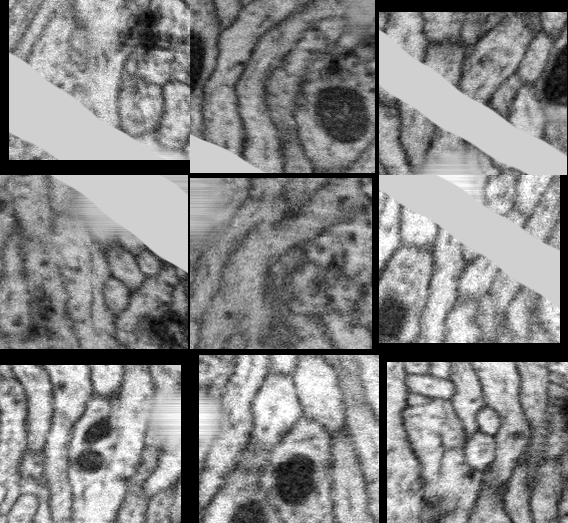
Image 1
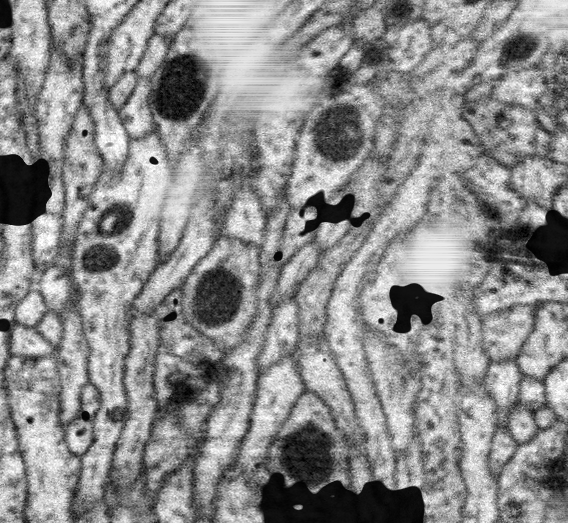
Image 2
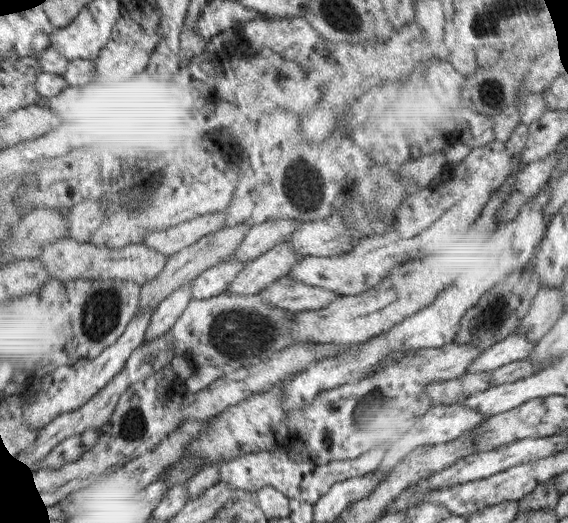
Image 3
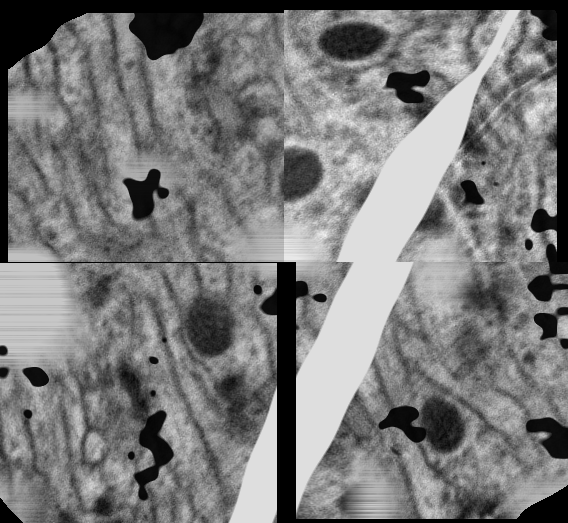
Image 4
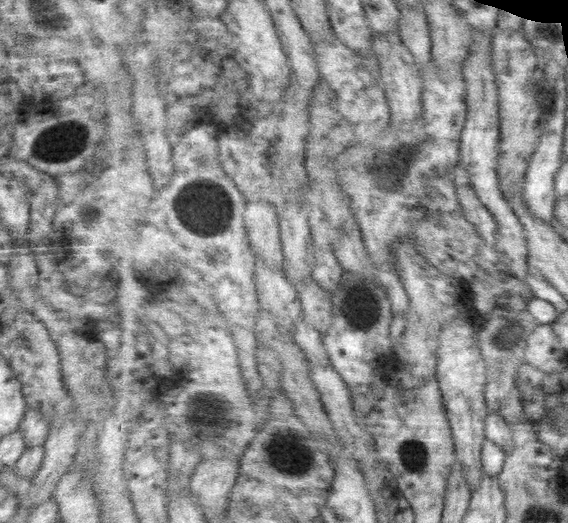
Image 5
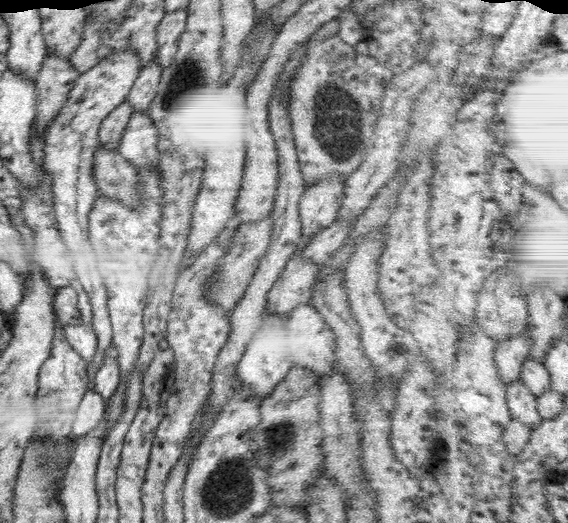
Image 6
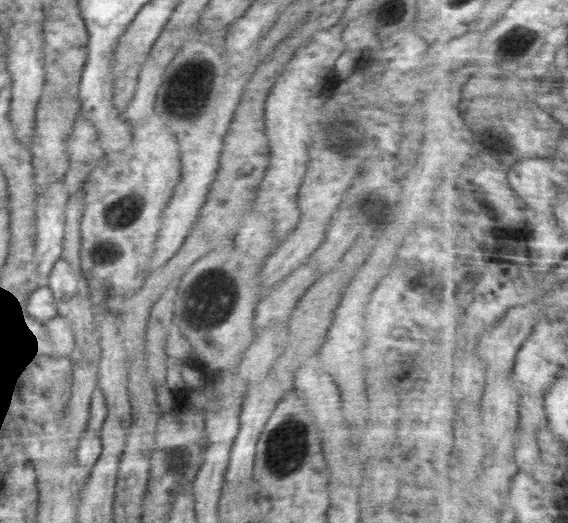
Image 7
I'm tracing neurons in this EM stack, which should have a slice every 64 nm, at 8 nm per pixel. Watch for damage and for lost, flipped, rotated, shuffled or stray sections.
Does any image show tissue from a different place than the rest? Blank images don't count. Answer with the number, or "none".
none

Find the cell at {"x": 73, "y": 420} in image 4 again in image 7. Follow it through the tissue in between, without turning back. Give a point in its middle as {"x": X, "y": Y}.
{"x": 51, "y": 203}

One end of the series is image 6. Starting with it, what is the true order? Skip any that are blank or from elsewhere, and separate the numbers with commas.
6, 1, 2, 7, 3, 4, 5

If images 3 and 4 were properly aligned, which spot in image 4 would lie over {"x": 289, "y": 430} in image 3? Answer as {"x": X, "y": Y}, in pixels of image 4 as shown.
{"x": 139, "y": 377}

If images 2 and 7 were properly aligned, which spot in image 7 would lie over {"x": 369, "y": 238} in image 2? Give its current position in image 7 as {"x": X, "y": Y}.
{"x": 381, "y": 240}

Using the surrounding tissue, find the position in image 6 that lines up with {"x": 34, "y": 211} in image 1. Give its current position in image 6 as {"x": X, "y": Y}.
{"x": 438, "y": 359}

